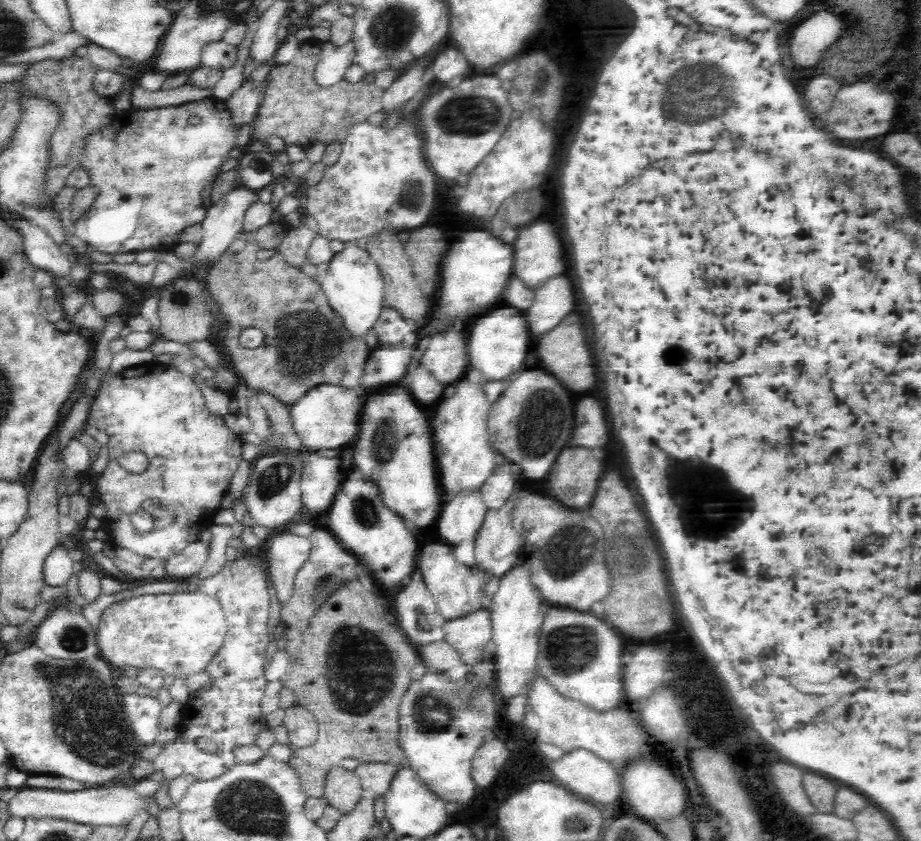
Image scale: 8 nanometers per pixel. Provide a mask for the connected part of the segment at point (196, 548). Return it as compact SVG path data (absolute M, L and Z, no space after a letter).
M196 540L184 548L180 554L167 560L166 571L170 576L187 579L198 574L209 556L209 544Z

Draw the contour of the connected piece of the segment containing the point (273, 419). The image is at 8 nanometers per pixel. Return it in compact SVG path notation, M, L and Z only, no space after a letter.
M266 392L257 393L257 402L266 411L267 422L271 427L258 446L243 443L243 460L254 460L259 455L268 455L270 452L276 451L276 448L283 450L303 447L300 437L290 424L290 411L285 404L278 402Z

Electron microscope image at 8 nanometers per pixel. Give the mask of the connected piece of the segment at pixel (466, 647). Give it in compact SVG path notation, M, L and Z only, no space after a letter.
M482 608L462 618L446 621L443 632L443 640L458 651L462 665L474 667L488 658L484 650L493 633L491 612Z

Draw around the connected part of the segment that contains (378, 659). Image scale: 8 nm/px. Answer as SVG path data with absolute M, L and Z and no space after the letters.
M352 577L351 579L352 580L346 580L344 584L340 584L332 594L326 596L326 600L314 610L314 614L311 614L305 629L286 628L285 630L283 656L287 670L280 681L283 686L287 686L293 690L295 694L295 703L306 707L315 716L318 730L315 744L301 749L293 747L292 754L287 763L291 765L291 769L299 778L300 790L303 794L312 798L320 799L324 796L325 778L322 776L326 776L327 770L331 766L340 765L340 760L342 760L342 758L354 758L360 762L384 761L385 763L401 766L405 765L407 760L402 747L397 741L399 731L398 707L404 693L408 690L409 684L412 682L412 670L416 666L419 666L419 655L416 647L407 639L407 636L400 630L399 626L397 626L396 617L386 610L379 593L375 590L370 590L370 586L366 588L366 584L370 584L368 580L358 577Z

